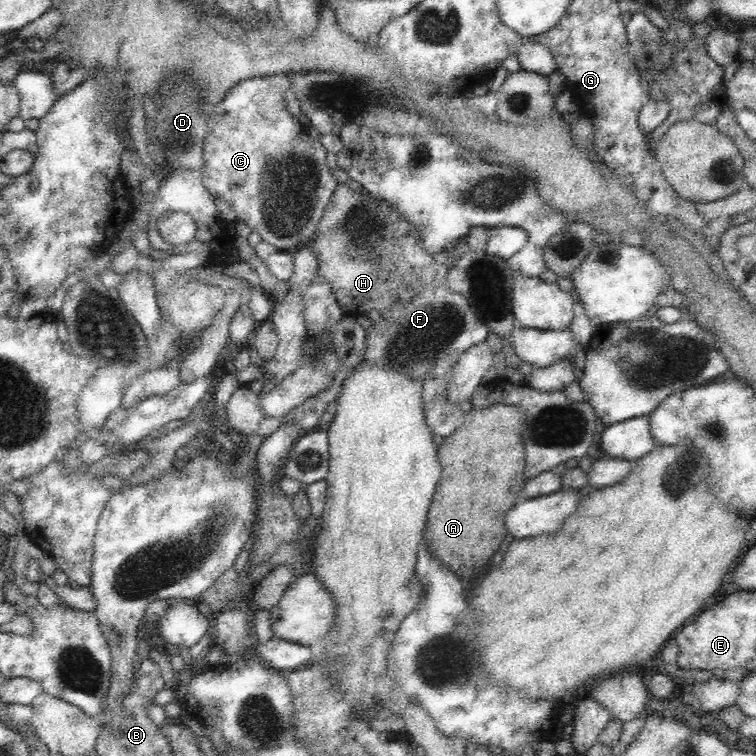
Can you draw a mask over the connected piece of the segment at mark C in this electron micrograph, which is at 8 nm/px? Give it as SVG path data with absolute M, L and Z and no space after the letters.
M275 74L270 76L254 77L246 79L236 86L233 86L229 90L229 93L222 99L222 102L216 103L213 113L206 114L206 123L208 123L208 134L206 134L206 140L204 140L204 152L202 154L204 165L201 170L202 181L204 181L204 186L206 190L210 191L210 194L214 198L224 199L224 201L230 203L230 208L232 212L237 214L237 218L246 222L246 224L252 228L252 230L260 233L261 240L264 243L272 244L274 248L278 251L295 251L298 248L304 246L303 244L308 244L310 240L313 240L317 236L317 230L320 220L324 214L325 208L330 202L334 190L336 190L337 184L339 182L335 171L330 170L327 165L326 153L327 150L322 146L322 143L309 135L309 126L304 126L300 124L294 115L286 108L285 94L290 88L290 76L289 74Z

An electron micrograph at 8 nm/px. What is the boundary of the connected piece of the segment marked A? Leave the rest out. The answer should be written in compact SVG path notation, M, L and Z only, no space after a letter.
M511 405L472 409L470 412L465 412L464 424L452 436L448 436L444 444L439 445L438 462L442 466L442 478L428 512L423 541L426 542L426 549L457 575L474 576L474 572L482 570L466 566L489 564L490 558L493 557L490 554L494 554L494 550L500 548L504 536L508 534L504 526L504 516L512 508L512 504L518 504L518 494L522 492L524 482L527 481L524 476L524 444L522 444L524 418L526 415L520 414L519 409Z

